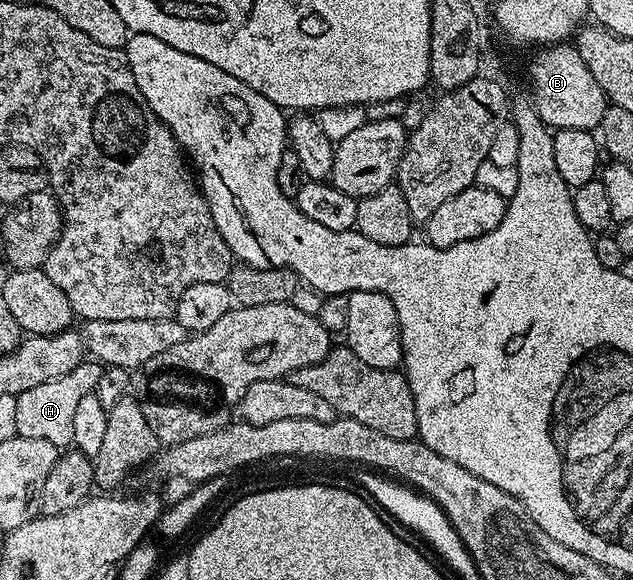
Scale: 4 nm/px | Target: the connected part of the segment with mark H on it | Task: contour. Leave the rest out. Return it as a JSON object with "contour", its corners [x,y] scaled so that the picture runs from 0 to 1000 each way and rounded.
{"contour":[[[134,617],[123,631],[117,631],[117,638],[111,638],[111,645],[66,659],[66,666],[52,666],[49,672],[41,672],[41,679],[25,684],[25,750],[35,755],[66,755],[66,762],[79,762],[90,776],[106,774],[114,766],[120,703],[130,686],[136,686],[136,679],[152,674],[164,633],[150,619]]]}

